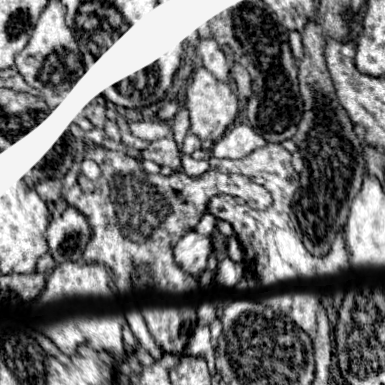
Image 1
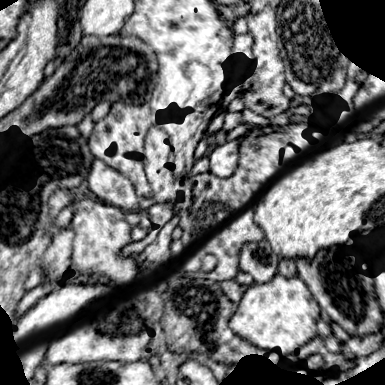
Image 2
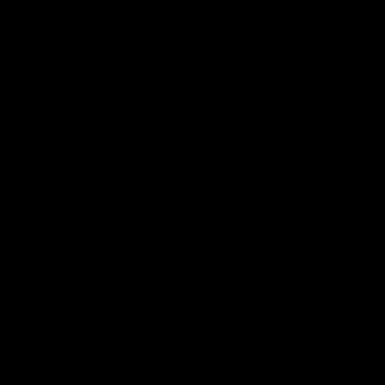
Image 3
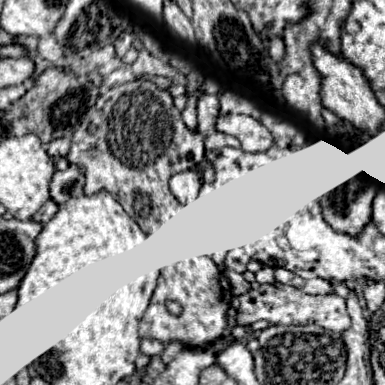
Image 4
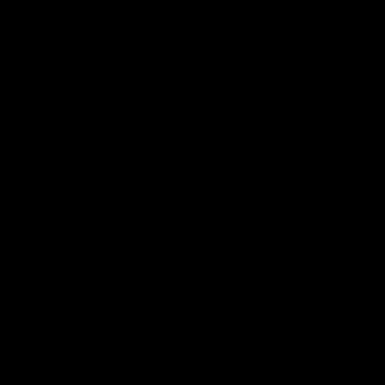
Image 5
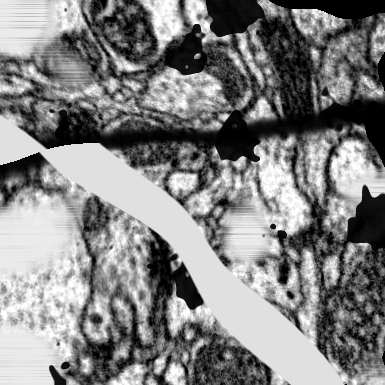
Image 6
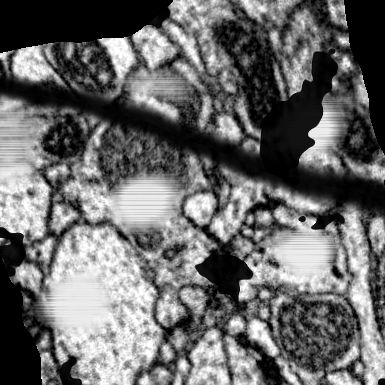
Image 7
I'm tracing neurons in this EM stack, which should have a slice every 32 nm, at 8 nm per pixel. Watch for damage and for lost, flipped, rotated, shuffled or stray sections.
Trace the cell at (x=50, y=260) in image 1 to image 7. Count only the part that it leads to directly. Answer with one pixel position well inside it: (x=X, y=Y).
(x=43, y=252)

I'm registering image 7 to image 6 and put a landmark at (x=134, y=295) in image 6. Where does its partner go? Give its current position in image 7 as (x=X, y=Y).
(x=200, y=284)

